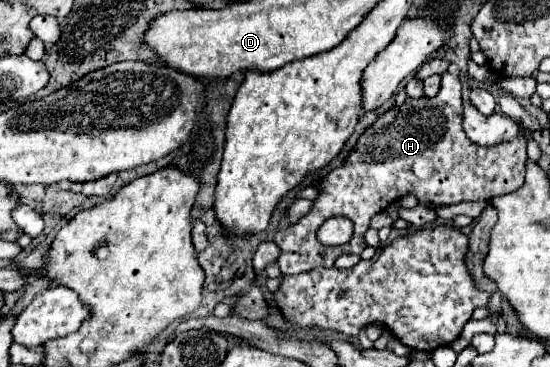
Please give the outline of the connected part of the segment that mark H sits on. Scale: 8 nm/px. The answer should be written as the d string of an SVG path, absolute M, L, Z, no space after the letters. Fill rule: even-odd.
M452 73L442 75L442 87L434 99L420 99L420 111L406 111L396 113L396 107L390 109L386 115L382 115L372 127L364 131L364 135L354 145L350 157L338 167L332 169L324 181L320 183L320 197L314 201L314 207L308 215L304 215L296 225L288 227L286 231L276 233L274 241L282 249L278 257L278 265L284 275L298 275L304 271L312 271L316 267L332 267L334 261L344 253L360 255L366 247L364 233L370 227L370 219L384 211L392 201L398 201L406 193L414 193L420 201L420 205L426 207L440 207L440 205L452 205L462 201L490 201L496 195L504 195L510 191L516 191L524 183L524 165L526 165L526 139L518 141L506 141L502 145L494 147L480 147L472 143L464 129L462 129L462 83ZM328 217L348 217L354 223L354 235L348 243L338 247L326 247L316 239L318 227Z

